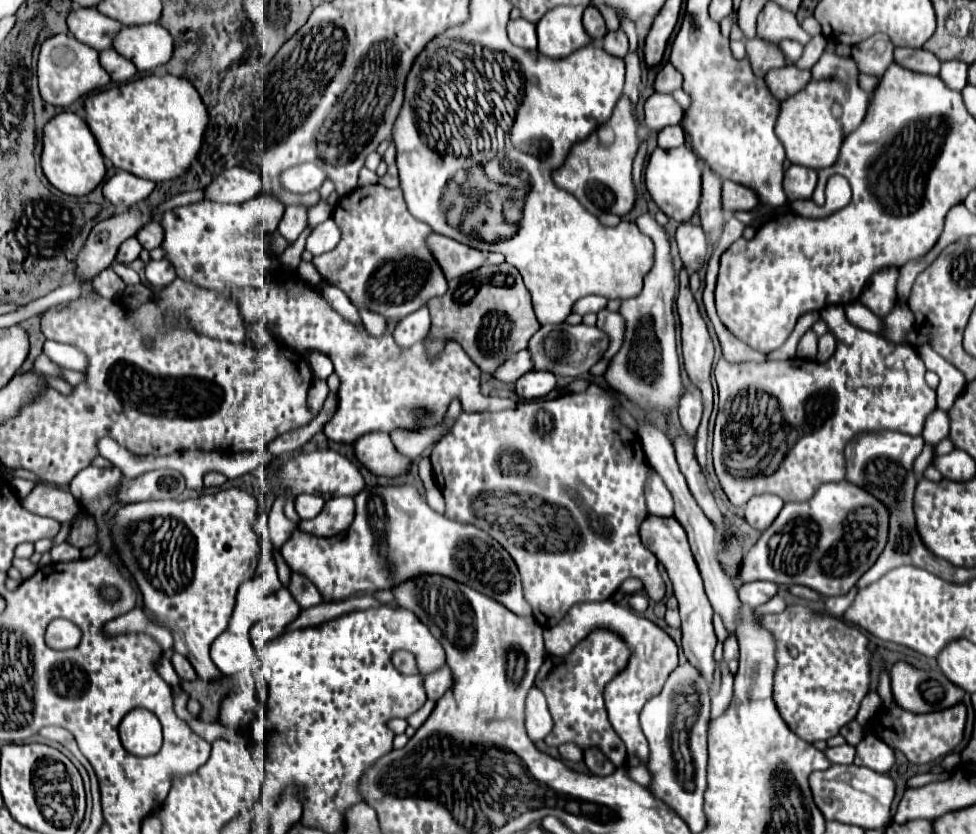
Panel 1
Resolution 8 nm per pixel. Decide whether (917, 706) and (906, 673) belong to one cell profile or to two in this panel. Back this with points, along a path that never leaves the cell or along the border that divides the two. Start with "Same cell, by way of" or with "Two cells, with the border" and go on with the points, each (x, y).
Same cell, by way of (906, 698)

